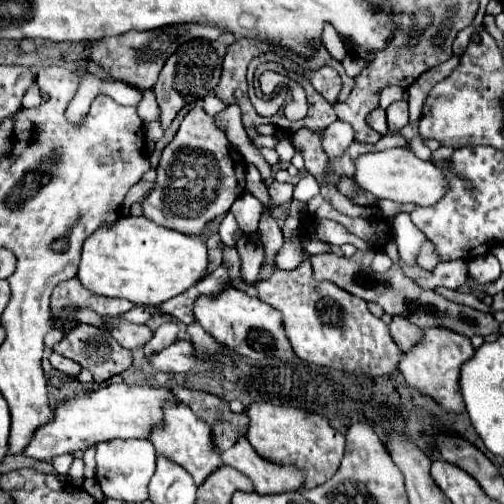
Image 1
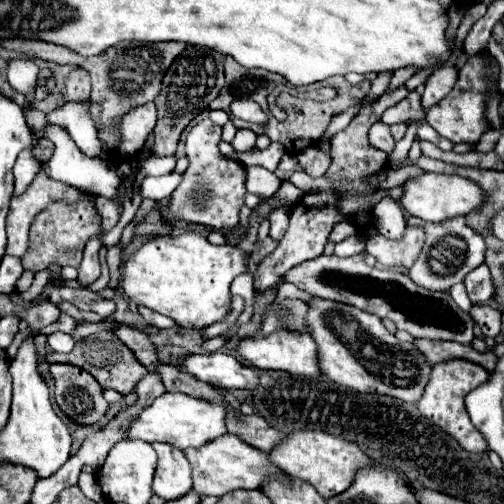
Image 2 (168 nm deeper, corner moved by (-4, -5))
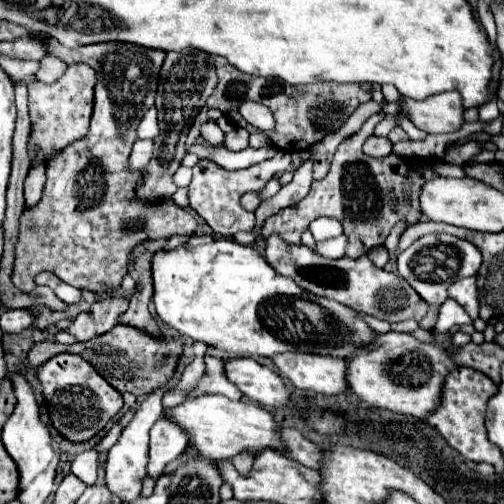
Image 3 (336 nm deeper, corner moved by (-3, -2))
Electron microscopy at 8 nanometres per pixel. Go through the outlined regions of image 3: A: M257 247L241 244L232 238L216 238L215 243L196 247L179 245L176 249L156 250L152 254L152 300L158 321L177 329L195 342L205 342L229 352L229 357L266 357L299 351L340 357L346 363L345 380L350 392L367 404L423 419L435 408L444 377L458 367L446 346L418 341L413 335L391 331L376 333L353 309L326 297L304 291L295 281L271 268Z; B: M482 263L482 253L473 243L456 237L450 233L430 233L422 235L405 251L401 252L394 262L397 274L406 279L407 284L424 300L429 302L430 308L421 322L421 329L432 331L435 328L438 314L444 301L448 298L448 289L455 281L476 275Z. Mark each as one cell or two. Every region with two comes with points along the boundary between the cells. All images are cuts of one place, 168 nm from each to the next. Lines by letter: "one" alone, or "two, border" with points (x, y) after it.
A: two, border (376, 334), (360, 347), (344, 360)
B: one

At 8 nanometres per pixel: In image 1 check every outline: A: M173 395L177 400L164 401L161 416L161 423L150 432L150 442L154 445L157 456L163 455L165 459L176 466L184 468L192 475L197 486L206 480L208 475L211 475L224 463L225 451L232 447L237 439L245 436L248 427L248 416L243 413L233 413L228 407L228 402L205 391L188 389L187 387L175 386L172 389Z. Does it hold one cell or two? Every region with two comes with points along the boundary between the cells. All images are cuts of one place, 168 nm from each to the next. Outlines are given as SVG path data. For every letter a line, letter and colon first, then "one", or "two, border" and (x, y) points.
A: two, border (177, 400), (181, 400), (210, 427), (212, 447), (222, 456)

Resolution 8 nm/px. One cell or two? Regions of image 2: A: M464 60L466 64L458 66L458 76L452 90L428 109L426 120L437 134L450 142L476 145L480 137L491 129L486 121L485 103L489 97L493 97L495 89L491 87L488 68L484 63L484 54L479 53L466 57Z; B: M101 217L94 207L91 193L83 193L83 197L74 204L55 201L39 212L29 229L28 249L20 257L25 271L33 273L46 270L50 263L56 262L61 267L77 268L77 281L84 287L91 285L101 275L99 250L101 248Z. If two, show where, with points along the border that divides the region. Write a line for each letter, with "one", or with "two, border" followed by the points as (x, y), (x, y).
A: one
B: two, border (100, 236), (93, 236), (85, 244), (77, 269)

